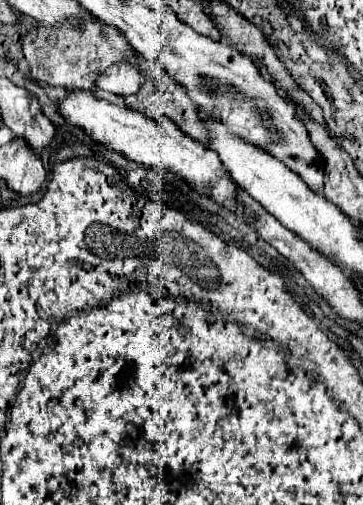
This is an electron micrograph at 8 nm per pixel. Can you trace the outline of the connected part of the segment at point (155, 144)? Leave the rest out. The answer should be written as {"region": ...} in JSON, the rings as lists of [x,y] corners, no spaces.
{"region":[[[70,91],[66,99],[58,101],[58,107],[60,107],[60,113],[72,125],[82,127],[86,133],[90,133],[94,141],[102,143],[104,147],[114,149],[126,155],[128,159],[148,165],[152,169],[166,167],[172,173],[184,177],[184,181],[192,185],[198,193],[210,195],[216,203],[228,207],[230,211],[238,209],[236,183],[232,181],[230,173],[220,163],[218,155],[212,149],[204,147],[200,141],[194,141],[192,137],[184,135],[170,119],[162,123],[162,131],[160,131],[160,125],[148,119],[146,115],[126,109],[124,105],[112,105],[108,101],[100,101],[92,95],[92,91]]]}

